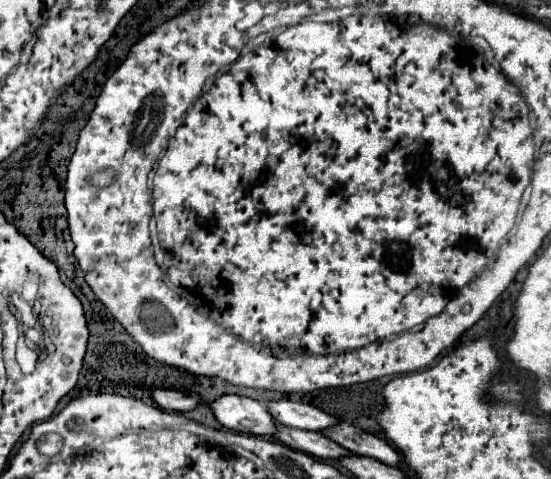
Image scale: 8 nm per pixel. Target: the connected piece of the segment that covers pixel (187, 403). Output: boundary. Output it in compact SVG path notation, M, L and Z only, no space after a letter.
M155 389L153 399L161 409L181 411L181 413L195 409L201 401L197 393L183 393L183 391L173 391L173 389Z

